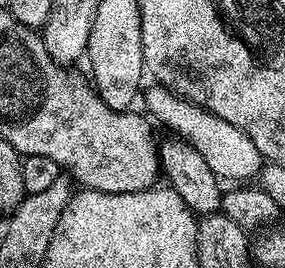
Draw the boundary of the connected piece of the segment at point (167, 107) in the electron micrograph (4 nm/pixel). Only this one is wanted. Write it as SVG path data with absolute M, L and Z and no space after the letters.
M152 84L148 91L147 89L143 91L142 102L143 100L150 111L162 116L165 124L172 129L169 131L176 133L184 141L198 148L198 152L202 152L206 164L210 164L210 168L216 173L217 178L250 180L260 172L262 159L258 148L254 144L254 140L250 140L250 136L246 136L246 132L242 132L242 128L214 116L203 106L197 106L187 97L175 94L167 86Z

